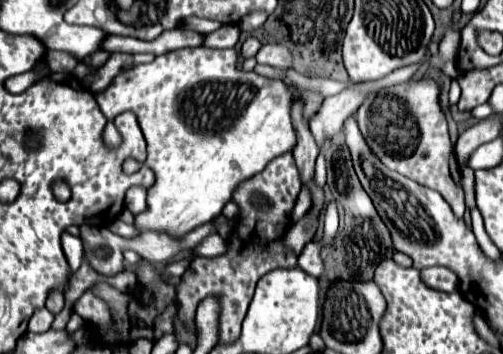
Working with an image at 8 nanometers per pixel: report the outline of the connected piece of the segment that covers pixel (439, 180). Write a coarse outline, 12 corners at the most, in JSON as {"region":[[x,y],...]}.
{"region":[[432,79],[370,95],[356,119],[392,171],[466,211]]}

